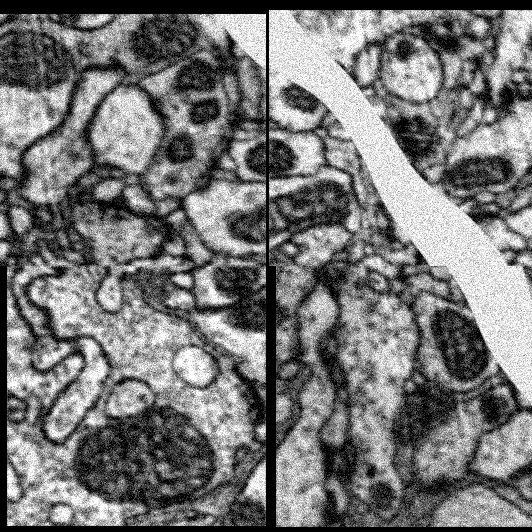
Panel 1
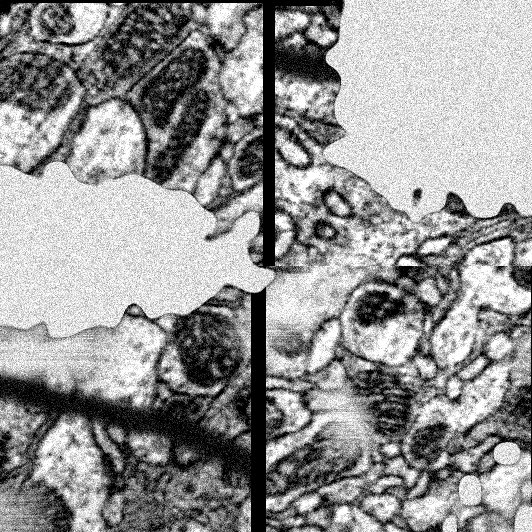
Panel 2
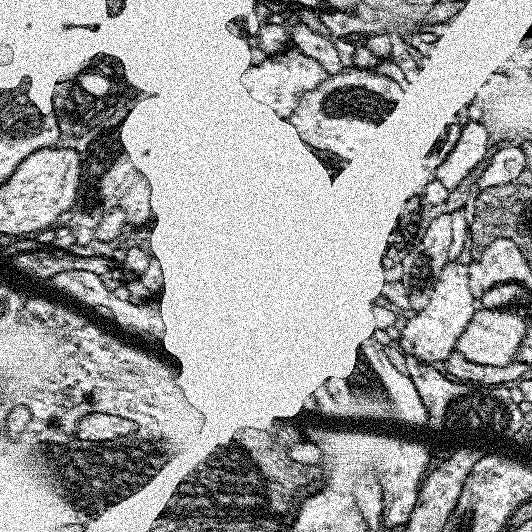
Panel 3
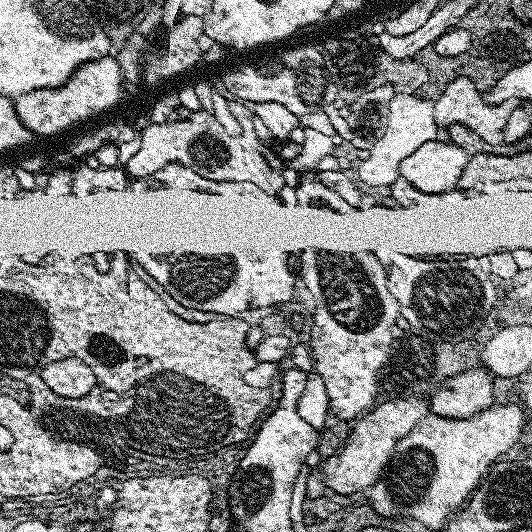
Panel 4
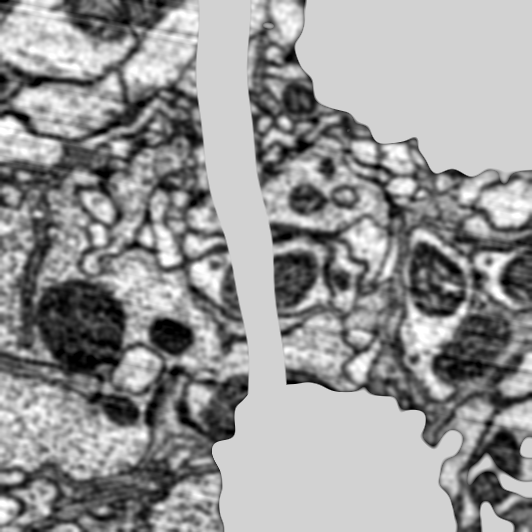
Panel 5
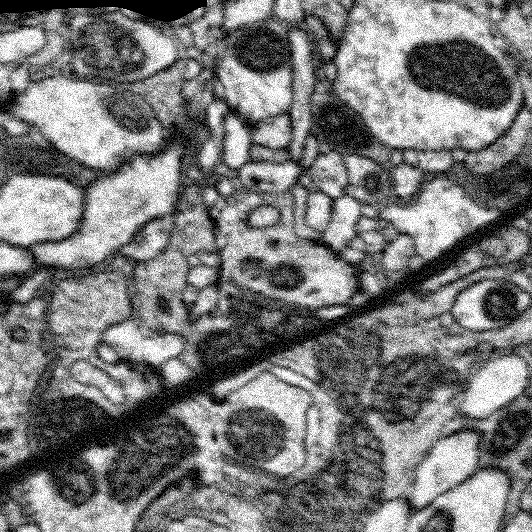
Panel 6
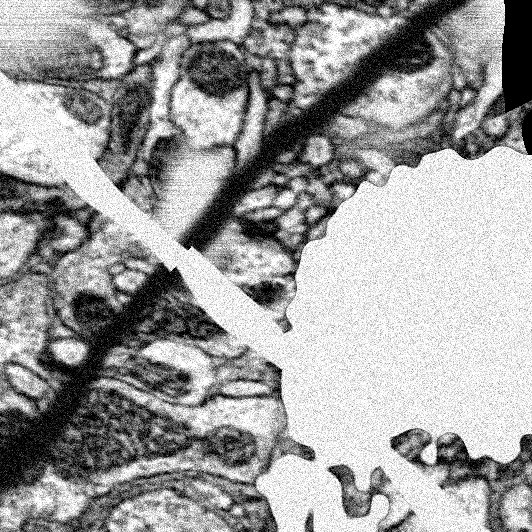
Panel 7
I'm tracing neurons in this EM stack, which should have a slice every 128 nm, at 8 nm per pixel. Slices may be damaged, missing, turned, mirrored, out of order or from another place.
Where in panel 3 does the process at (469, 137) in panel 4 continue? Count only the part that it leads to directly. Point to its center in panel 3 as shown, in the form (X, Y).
(505, 295)

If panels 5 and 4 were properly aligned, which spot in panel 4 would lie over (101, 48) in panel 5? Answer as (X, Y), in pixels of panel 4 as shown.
(82, 48)

